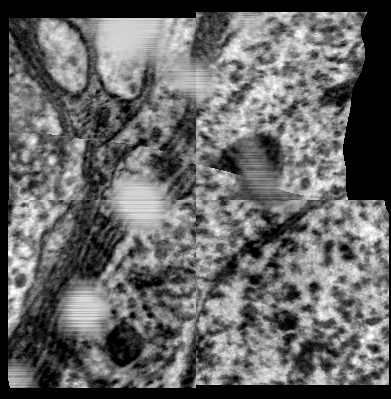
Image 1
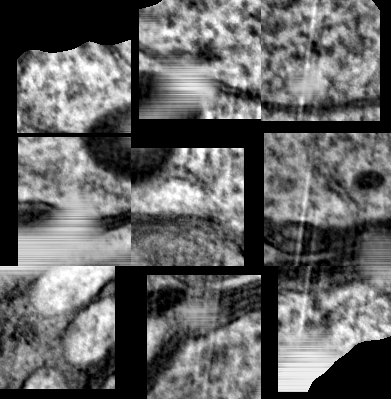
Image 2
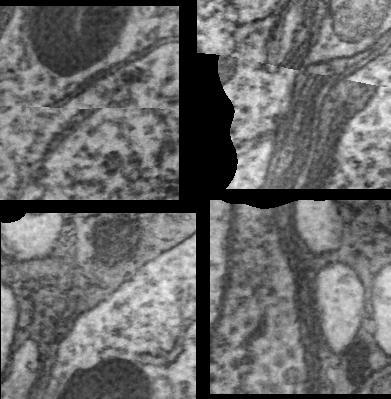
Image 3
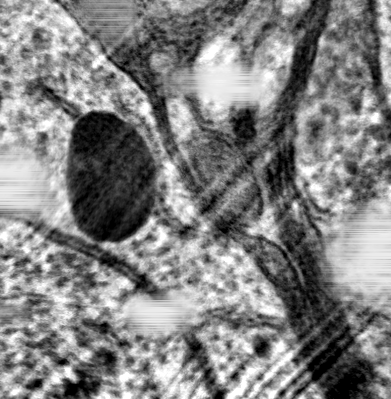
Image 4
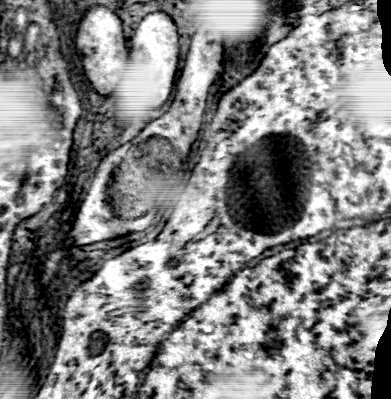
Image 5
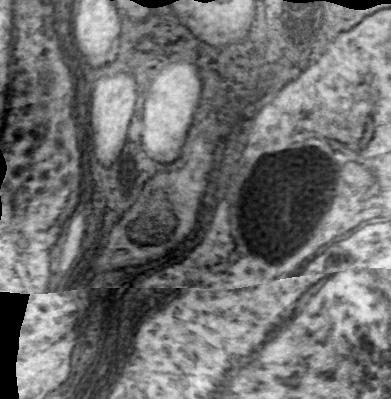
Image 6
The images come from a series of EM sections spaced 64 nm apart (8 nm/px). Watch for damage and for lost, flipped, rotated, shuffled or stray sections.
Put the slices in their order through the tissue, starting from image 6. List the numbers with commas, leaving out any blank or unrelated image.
6, 3, 4, 2, 5, 1

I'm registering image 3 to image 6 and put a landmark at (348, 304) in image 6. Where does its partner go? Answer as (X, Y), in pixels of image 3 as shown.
(125, 125)

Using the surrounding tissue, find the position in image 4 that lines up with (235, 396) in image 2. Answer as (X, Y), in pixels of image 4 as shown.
(359, 122)

